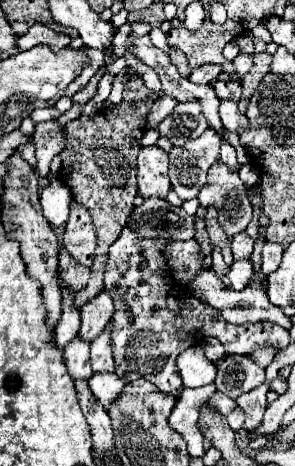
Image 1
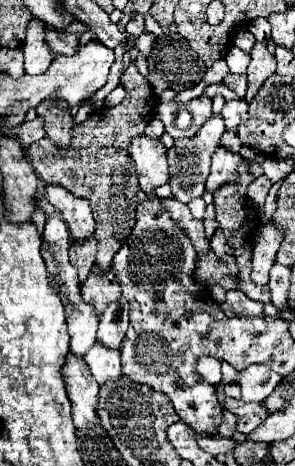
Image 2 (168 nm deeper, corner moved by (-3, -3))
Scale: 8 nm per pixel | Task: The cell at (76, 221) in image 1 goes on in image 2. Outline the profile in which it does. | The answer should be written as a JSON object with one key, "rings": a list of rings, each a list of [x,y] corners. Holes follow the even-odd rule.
{"rings":[[[57,183],[47,185],[45,197],[55,209],[59,209],[61,219],[67,223],[73,241],[81,243],[83,239],[93,235],[95,221],[93,221],[91,207],[89,207],[87,199],[81,199],[81,197],[69,193],[65,187],[61,187]]]}

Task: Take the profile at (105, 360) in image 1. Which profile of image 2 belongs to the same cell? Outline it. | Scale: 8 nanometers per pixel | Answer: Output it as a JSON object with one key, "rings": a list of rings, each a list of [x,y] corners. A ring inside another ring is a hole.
{"rings":[[[121,295],[99,317],[97,339],[107,347],[119,347],[123,337],[125,337],[127,325],[129,325],[129,303]]]}

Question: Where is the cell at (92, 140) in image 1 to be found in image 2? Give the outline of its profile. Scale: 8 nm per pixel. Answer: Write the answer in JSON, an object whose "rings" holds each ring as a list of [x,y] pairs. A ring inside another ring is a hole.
{"rings":[[[131,61],[131,65],[125,69],[123,77],[121,77],[121,85],[125,87],[125,99],[117,105],[117,107],[101,107],[95,109],[89,119],[81,125],[73,125],[73,133],[71,133],[71,145],[67,149],[57,149],[57,147],[47,147],[47,137],[41,141],[35,141],[27,147],[27,159],[31,161],[33,169],[39,173],[39,177],[45,183],[59,183],[65,189],[69,189],[71,193],[85,197],[91,201],[91,211],[93,211],[93,219],[95,219],[95,239],[99,241],[97,245],[97,267],[99,269],[109,269],[111,267],[111,259],[113,255],[119,251],[119,247],[125,243],[127,235],[131,235],[133,227],[135,227],[135,209],[137,209],[137,175],[135,175],[135,165],[131,163],[131,157],[127,155],[127,143],[131,143],[131,139],[135,135],[141,135],[145,131],[145,125],[151,121],[153,111],[155,111],[155,95],[149,95],[149,83],[147,79],[137,71],[135,61]]]}

